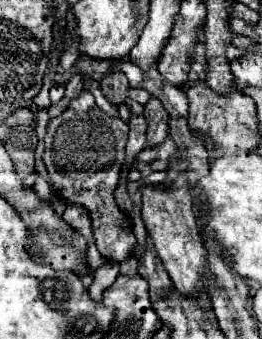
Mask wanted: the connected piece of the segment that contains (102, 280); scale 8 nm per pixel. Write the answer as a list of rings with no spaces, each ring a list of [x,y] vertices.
[[[105,262],[99,270],[95,270],[95,280],[89,286],[89,294],[95,302],[101,302],[103,290],[115,282],[117,274],[119,274],[119,264],[115,264],[115,262]]]

